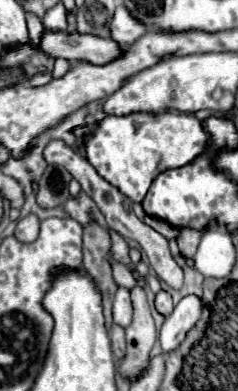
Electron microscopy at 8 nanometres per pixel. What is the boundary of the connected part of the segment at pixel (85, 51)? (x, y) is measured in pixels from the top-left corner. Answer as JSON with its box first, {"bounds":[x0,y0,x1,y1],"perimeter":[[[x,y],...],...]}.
{"bounds":[40,31,124,65],"perimeter":[[[44,31],[40,49],[52,57],[64,57],[72,63],[86,61],[92,65],[108,65],[122,57],[124,49],[112,41],[94,35],[80,35],[80,33],[50,33]]]}

